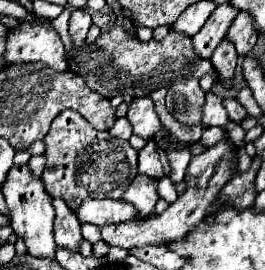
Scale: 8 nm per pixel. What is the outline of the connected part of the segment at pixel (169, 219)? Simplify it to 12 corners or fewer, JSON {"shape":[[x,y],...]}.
{"shape":[[225,136],[191,158],[183,194],[145,220],[101,226],[109,246],[183,240],[237,174]]}

